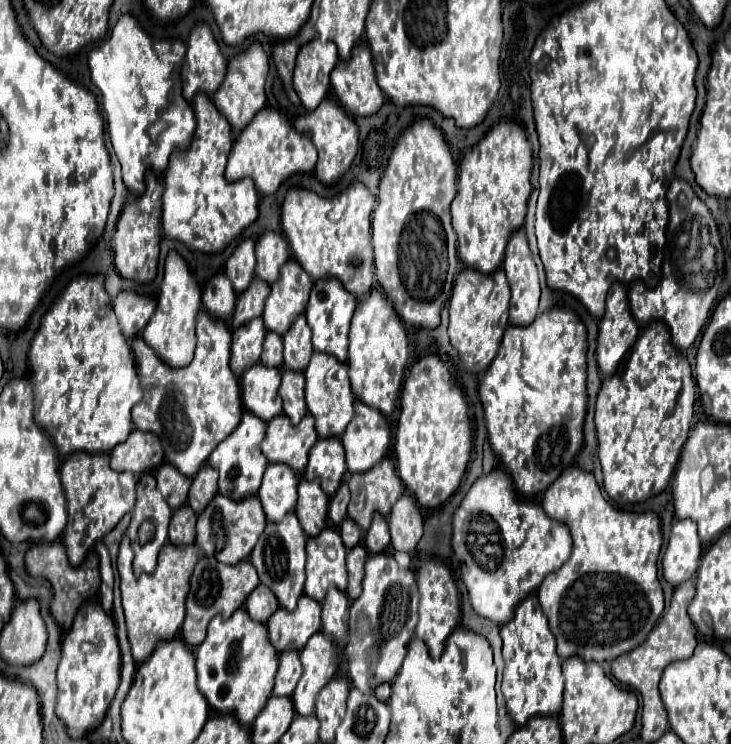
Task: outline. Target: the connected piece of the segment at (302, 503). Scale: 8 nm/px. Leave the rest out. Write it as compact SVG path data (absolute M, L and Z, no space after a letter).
M300 480L296 514L306 536L316 536L326 526L328 500L330 498L324 496L324 490L320 488L320 484L316 484L316 480Z

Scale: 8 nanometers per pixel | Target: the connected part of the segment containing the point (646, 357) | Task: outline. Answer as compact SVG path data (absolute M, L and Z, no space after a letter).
M648 324L640 330L636 344L622 360L614 376L604 378L596 398L596 432L598 432L598 458L604 472L604 490L618 504L636 504L660 494L680 456L680 450L690 432L696 405L696 384L692 378L690 362L686 356L672 346L668 328L664 324Z

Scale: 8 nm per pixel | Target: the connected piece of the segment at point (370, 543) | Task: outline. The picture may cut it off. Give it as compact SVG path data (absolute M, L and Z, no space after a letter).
M374 514L372 524L370 524L370 528L366 530L366 536L364 536L364 544L372 554L388 550L390 536L388 536L388 520L384 516Z

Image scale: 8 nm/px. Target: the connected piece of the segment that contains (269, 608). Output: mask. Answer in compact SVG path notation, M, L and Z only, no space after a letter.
M258 584L258 586L250 592L250 596L248 596L248 600L246 600L246 610L248 610L248 614L250 614L254 620L258 620L258 622L266 622L276 608L278 608L278 600L276 600L274 592L272 592L268 586L264 586L264 584Z

